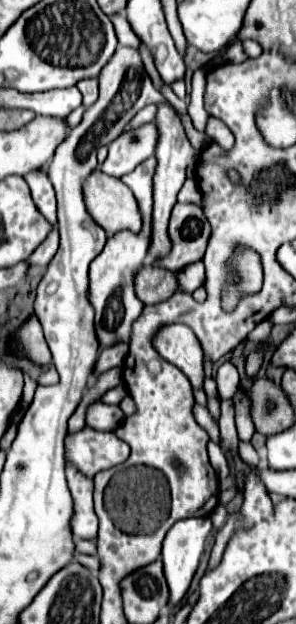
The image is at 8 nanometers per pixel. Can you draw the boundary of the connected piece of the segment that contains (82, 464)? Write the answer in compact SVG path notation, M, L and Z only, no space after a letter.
M84 427L82 433L66 437L66 459L88 477L98 471L110 469L128 459L128 445L120 441L112 431L94 431Z

